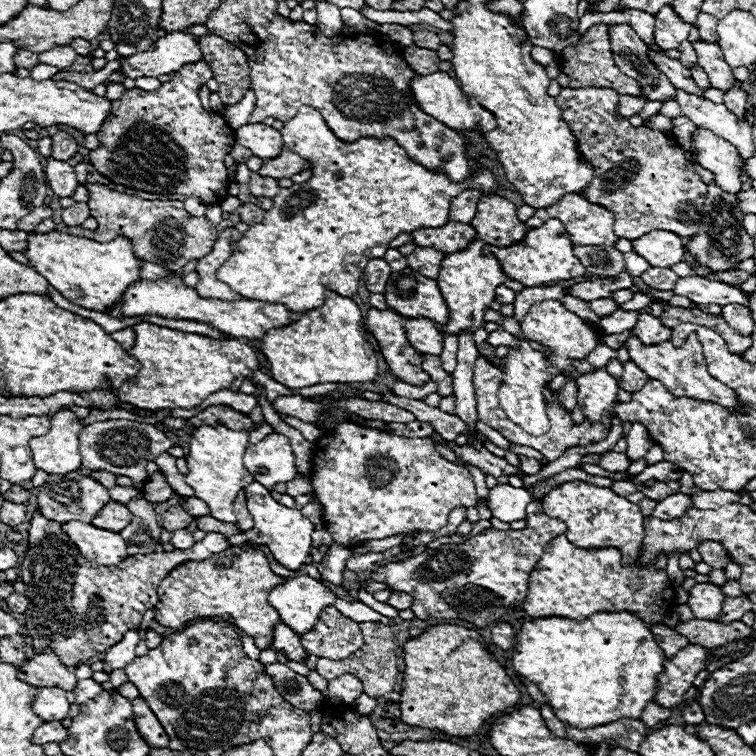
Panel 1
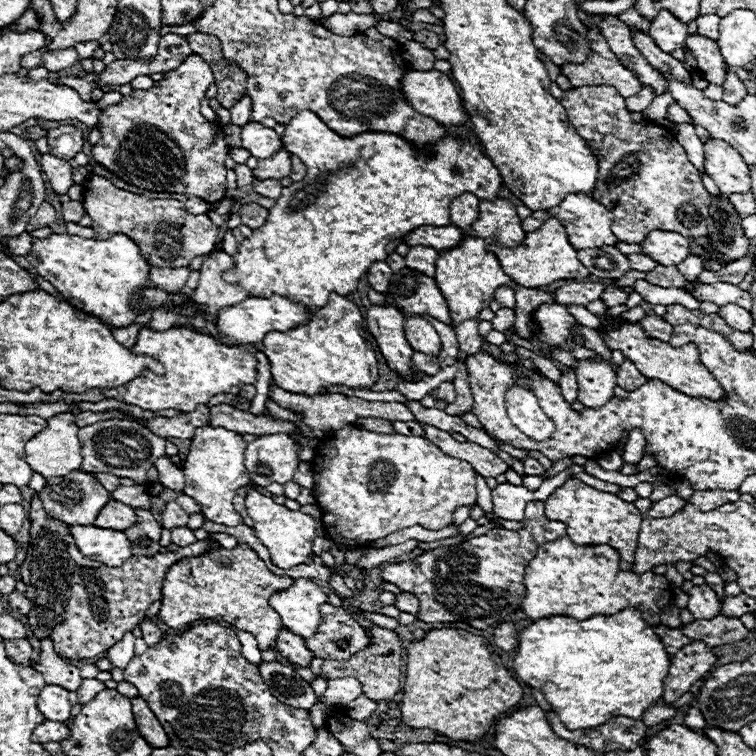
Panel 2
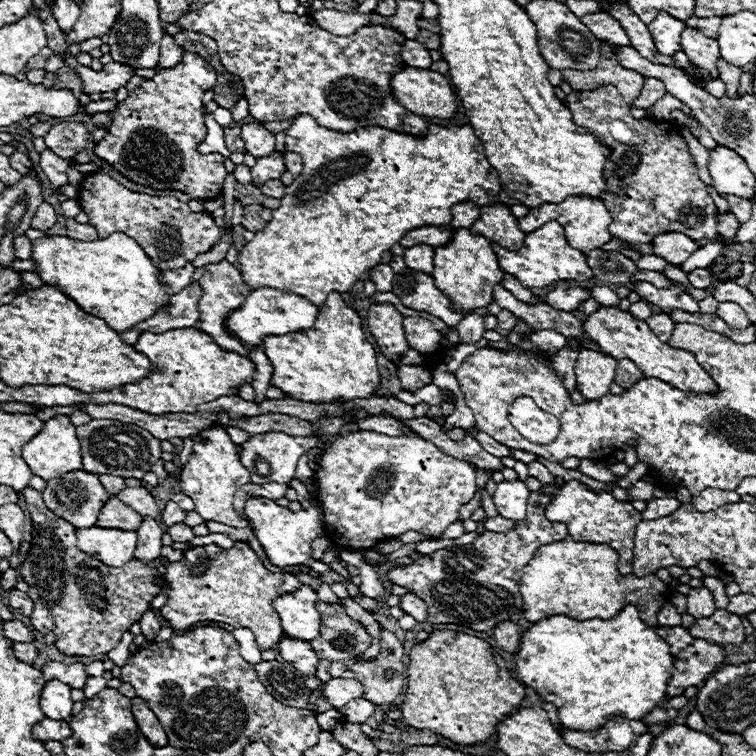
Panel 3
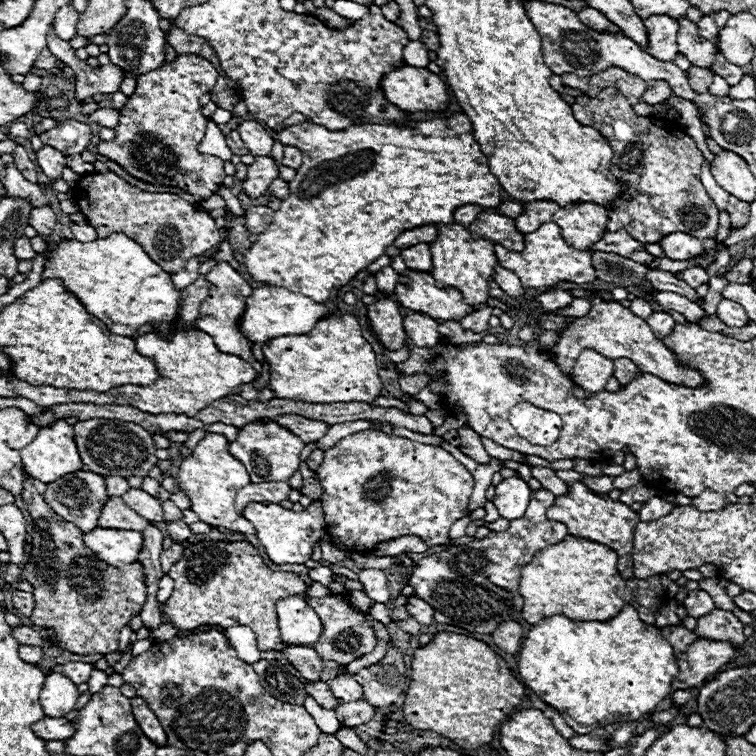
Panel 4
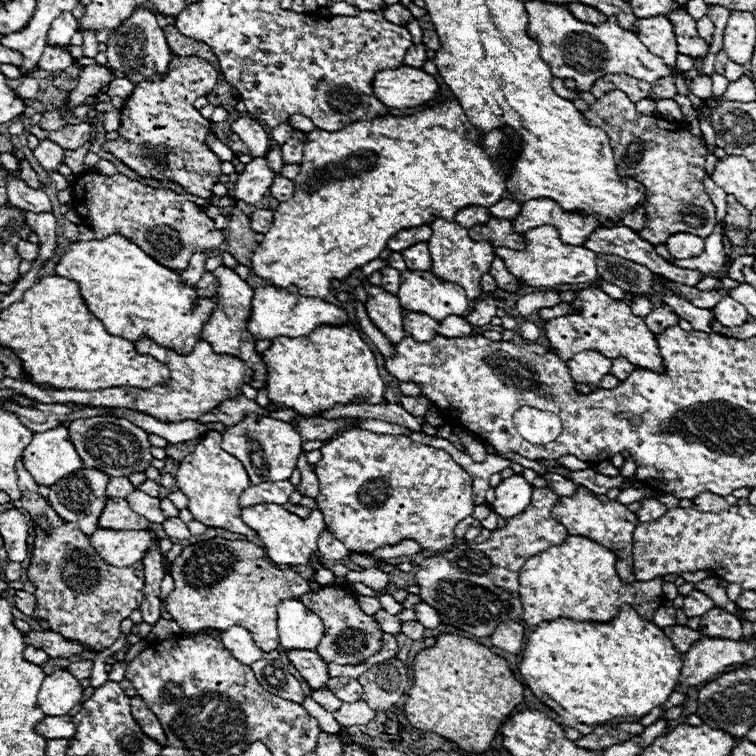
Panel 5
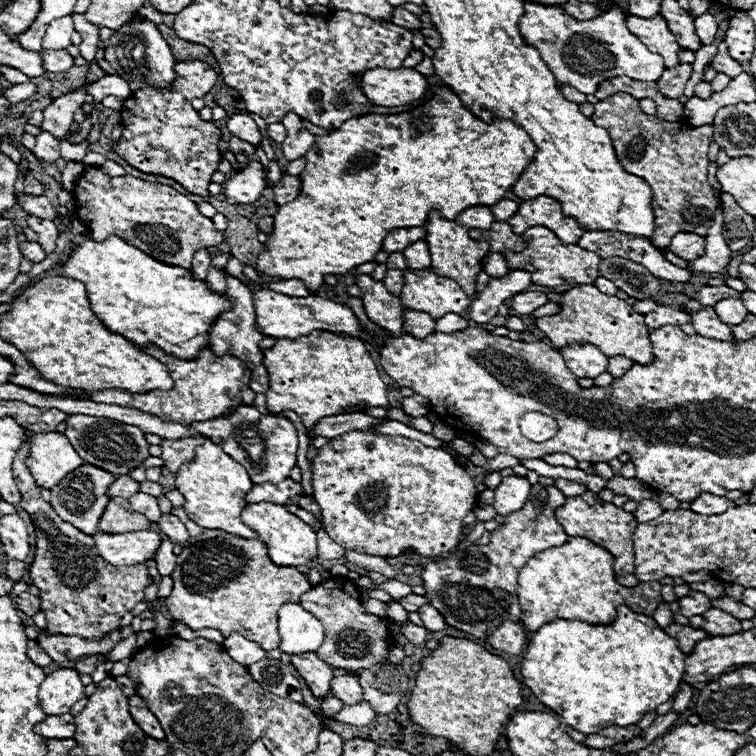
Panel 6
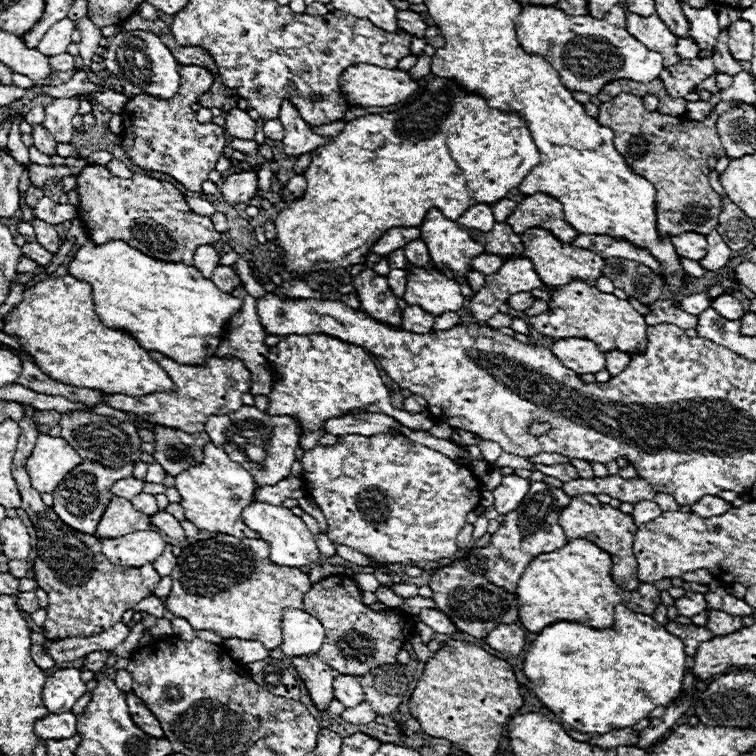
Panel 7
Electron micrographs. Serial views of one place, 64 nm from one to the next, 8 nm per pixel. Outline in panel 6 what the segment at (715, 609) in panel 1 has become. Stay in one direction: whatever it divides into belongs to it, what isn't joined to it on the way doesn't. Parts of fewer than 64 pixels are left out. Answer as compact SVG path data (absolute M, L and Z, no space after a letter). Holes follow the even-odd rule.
M690 592L688 596L680 598L680 614L684 614L686 618L704 614L706 610L710 610L710 598L702 592Z

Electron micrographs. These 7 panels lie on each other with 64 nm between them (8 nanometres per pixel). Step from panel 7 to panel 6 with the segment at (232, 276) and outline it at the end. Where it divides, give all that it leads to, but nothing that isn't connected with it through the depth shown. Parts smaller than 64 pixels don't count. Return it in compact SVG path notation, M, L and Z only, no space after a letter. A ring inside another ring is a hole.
M210 268L208 276L206 276L206 282L210 284L210 288L214 292L226 292L226 274L224 274L224 268Z

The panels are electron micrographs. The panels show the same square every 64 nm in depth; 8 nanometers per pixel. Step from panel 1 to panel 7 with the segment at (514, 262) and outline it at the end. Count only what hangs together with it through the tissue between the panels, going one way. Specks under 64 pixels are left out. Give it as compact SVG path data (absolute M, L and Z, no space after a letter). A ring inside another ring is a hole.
M530 228L520 238L524 240L524 248L526 248L522 252L522 256L532 260L534 270L538 272L540 280L548 286L562 286L574 278L580 278L580 280L586 280L588 284L594 284L602 276L602 268L606 264L604 258L600 258L594 252L588 252L584 248L574 248L570 244L564 244L552 232L544 230L544 228Z

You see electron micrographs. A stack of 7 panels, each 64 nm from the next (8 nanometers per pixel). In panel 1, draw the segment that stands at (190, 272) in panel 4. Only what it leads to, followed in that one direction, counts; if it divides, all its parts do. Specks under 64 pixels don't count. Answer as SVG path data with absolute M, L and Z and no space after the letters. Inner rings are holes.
M144 262L142 272L140 272L140 276L148 278L148 280L158 280L158 278L164 278L168 274L170 274L170 270L166 270L166 268L158 266L158 264L152 264L152 262Z

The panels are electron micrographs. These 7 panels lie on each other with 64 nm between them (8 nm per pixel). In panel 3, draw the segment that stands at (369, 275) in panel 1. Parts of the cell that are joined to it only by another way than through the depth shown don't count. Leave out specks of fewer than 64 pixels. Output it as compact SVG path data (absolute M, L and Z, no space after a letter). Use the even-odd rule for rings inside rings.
M378 264L370 270L370 280L376 284L378 292L392 290L392 276L394 276L394 270L388 264Z

